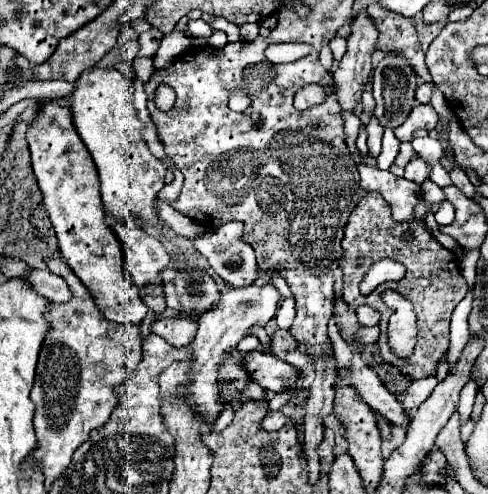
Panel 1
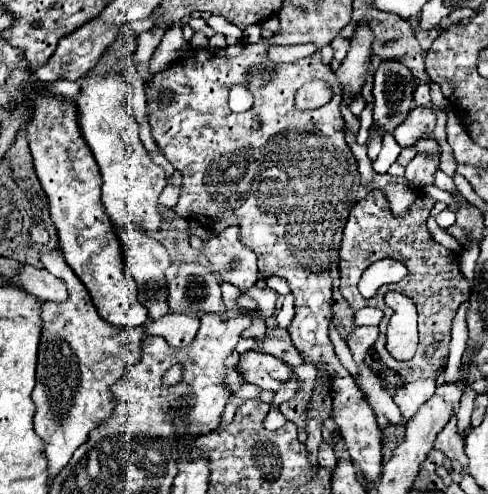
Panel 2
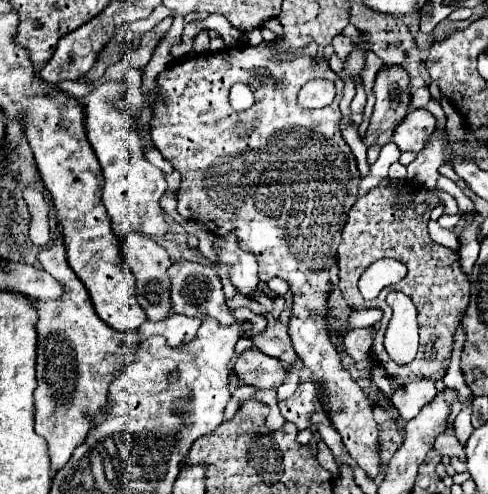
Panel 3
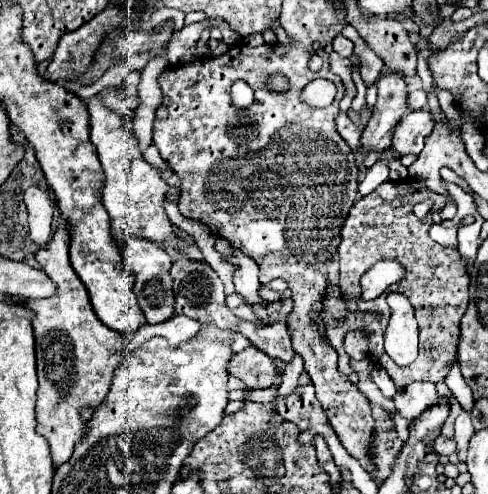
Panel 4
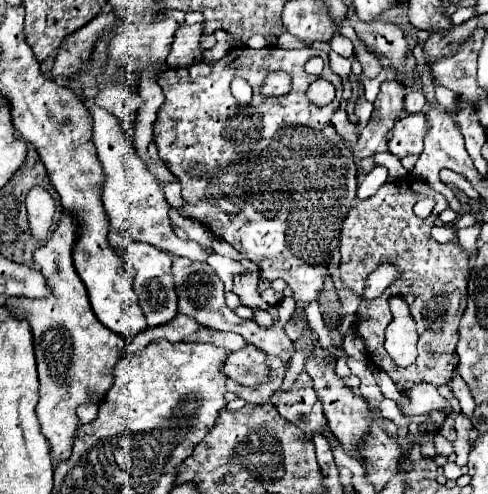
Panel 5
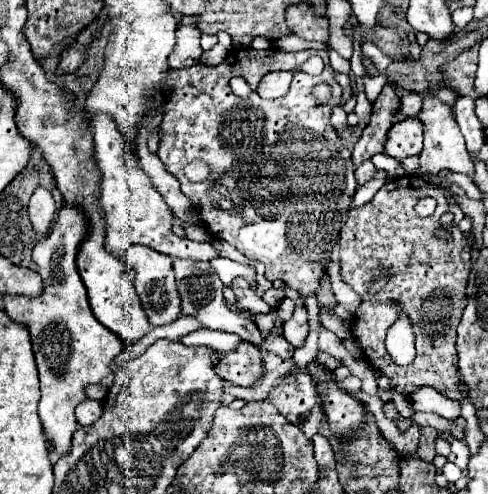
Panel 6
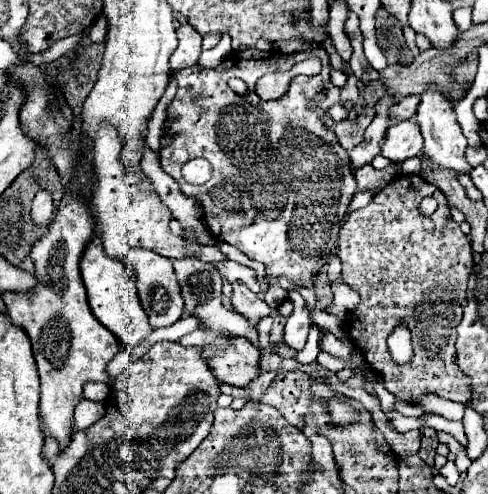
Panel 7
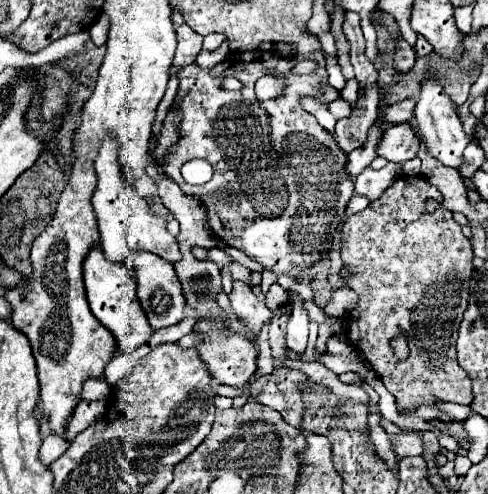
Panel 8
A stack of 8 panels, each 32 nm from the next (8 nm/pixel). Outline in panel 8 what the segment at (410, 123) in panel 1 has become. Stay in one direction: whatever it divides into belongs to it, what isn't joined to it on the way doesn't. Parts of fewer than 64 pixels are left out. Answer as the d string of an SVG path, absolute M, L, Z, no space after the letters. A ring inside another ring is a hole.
M410 122L392 124L390 128L386 128L382 142L378 144L378 156L402 164L410 158L416 158L420 146L420 134L414 130Z

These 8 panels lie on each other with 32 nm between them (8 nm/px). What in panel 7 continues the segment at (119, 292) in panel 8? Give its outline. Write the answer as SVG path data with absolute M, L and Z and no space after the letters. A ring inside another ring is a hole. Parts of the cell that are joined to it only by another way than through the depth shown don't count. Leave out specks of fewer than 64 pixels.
M96 228L94 238L88 242L88 246L82 252L80 272L82 272L82 280L86 284L88 304L90 304L92 314L122 342L124 348L132 348L132 346L140 344L152 332L152 328L148 324L148 316L144 316L140 300L136 296L134 274L120 260L112 260L104 252L98 228Z

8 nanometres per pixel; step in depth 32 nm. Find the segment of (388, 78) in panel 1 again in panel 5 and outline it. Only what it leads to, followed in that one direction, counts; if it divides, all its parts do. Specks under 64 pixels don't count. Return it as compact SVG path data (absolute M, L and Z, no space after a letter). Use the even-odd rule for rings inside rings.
M384 80L378 92L378 98L374 102L374 112L368 122L368 126L360 132L360 138L354 146L354 158L362 160L376 152L384 152L388 146L388 132L398 122L400 114L406 114L404 110L404 96L406 86L398 80Z

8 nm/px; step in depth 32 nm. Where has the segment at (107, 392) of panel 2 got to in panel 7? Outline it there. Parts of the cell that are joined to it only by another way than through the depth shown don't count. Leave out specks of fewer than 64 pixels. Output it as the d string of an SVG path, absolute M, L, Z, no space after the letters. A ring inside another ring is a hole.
M64 194L56 218L48 226L48 232L32 246L30 256L36 264L38 290L32 294L2 294L10 320L16 326L22 326L30 336L42 388L40 418L44 422L46 434L50 438L56 438L56 442L60 444L60 452L64 452L72 440L74 408L84 400L84 384L112 384L106 366L122 350L120 340L116 340L116 336L94 318L80 276L80 252L96 230L92 222L94 220L84 198Z

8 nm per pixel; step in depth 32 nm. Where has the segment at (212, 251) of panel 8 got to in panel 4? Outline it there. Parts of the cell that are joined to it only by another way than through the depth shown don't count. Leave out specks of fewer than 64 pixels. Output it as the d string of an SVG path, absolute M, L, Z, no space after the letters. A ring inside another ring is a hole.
M114 86L102 88L98 94L94 94L92 98L84 100L88 114L90 114L90 142L96 148L96 154L100 158L100 164L104 168L104 188L102 188L102 204L108 210L110 216L110 226L112 226L112 236L118 242L118 246L124 246L126 240L130 240L132 236L138 238L148 238L152 242L164 242L170 244L174 248L178 248L180 252L186 252L192 260L202 260L202 252L198 250L198 246L190 246L190 244L182 244L172 230L172 224L164 212L164 194L168 190L166 180L162 178L160 170L154 168L152 164L148 164L138 148L138 140L134 136L134 132L130 132L128 122L118 116L118 112L112 112L104 102L104 94L116 90Z

